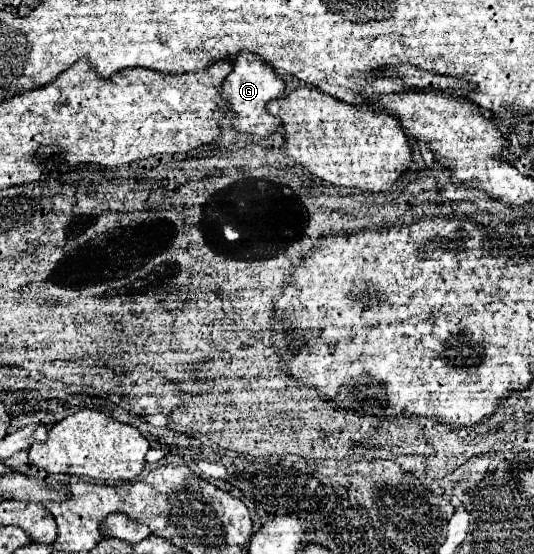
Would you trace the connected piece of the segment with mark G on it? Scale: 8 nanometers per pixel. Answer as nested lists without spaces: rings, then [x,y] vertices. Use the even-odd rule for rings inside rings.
[[[239,54],[231,74],[223,80],[223,88],[221,88],[221,94],[229,102],[229,108],[233,112],[231,126],[241,134],[253,134],[259,138],[267,138],[277,130],[281,130],[283,126],[281,120],[269,114],[267,104],[269,100],[283,96],[283,88],[285,84],[281,76],[275,70],[271,70],[271,66],[267,66],[261,58],[255,58],[255,54]]]

